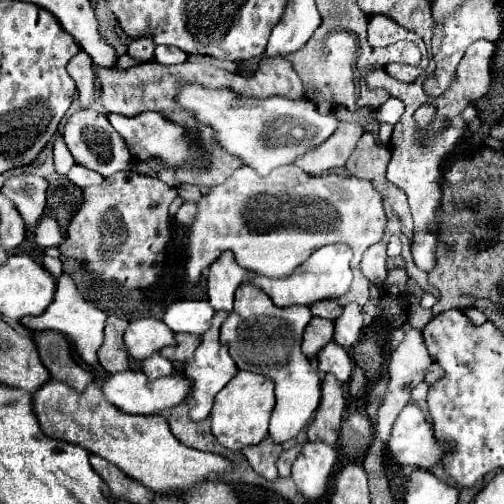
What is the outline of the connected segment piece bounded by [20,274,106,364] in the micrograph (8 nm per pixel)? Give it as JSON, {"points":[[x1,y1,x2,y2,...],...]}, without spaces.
{"points":[[62,274,56,282,56,294,52,304,40,314,40,316,24,316,20,320,28,330,32,332,60,332,64,334,70,344,76,348,76,352,80,354,80,358,88,364,96,362,96,352,104,340,104,322,106,322,106,314,102,310,98,310,94,304,90,304,88,300,84,300,84,296,78,292,74,280,68,274]]}

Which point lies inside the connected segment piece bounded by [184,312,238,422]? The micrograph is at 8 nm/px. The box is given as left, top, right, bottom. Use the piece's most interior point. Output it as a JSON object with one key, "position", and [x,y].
{"position":[209,371]}

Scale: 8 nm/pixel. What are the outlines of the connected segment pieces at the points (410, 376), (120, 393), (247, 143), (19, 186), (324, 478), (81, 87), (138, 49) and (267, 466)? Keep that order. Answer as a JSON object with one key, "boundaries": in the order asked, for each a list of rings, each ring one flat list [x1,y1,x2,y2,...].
{"boundaries":[[[408,322,402,326,404,328,404,340,400,342,400,346,396,348,396,354,392,352,392,358,390,358,390,364,388,364,388,374,390,374,390,382,388,382,388,392,384,394,384,400,376,412,376,420,374,420,374,438,378,438,380,442,388,442,390,438,390,430,392,430,392,424,398,416,398,412,408,404,410,400,410,390,420,384,424,380,424,374,426,370,430,368,432,364,432,358,424,346,424,338,422,338,422,332,416,330,414,326,410,326]],[[126,370,126,372,110,374,110,378,102,384,102,390,108,402,126,414,158,414,164,408,184,402,190,394,190,382,184,376,166,376,150,382,144,372]],[[186,82,178,88,176,102,194,114,194,118,214,130,214,140,228,154,252,166,258,174,270,174,274,168,292,164,298,156,322,144,338,126,334,114,318,114,314,104,306,98,290,100,282,96,252,98,238,96,228,88,206,88]],[[22,174,22,176,10,176,2,186,2,194,14,202,26,226,32,228,44,214,46,188,48,188,48,182,44,178]],[[306,442,302,454,292,464,292,480,308,502,320,502,326,496,328,480,338,452,322,442]],[[86,52,76,54,68,64,68,74,74,78,80,106,82,108,94,108,96,106,96,88,94,88,94,76,92,76,92,58]],[[144,36,144,38,136,38,132,40,132,44,128,46,128,56,132,56,134,60,138,60,140,64,146,64,148,60,152,60,154,56,154,42,150,36]],[[264,438,260,444,252,444,252,446,246,446,242,450,242,454,250,462,250,466,260,476,264,476,266,480,276,480,278,478,276,460,278,460,280,452,282,452,282,446,274,444,272,438]]]}

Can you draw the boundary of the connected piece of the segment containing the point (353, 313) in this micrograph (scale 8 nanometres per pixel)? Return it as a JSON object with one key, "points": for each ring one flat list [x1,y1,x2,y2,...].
{"points":[[356,302,344,306,342,316,334,320,334,342,352,348,360,340,362,330,362,308]]}

